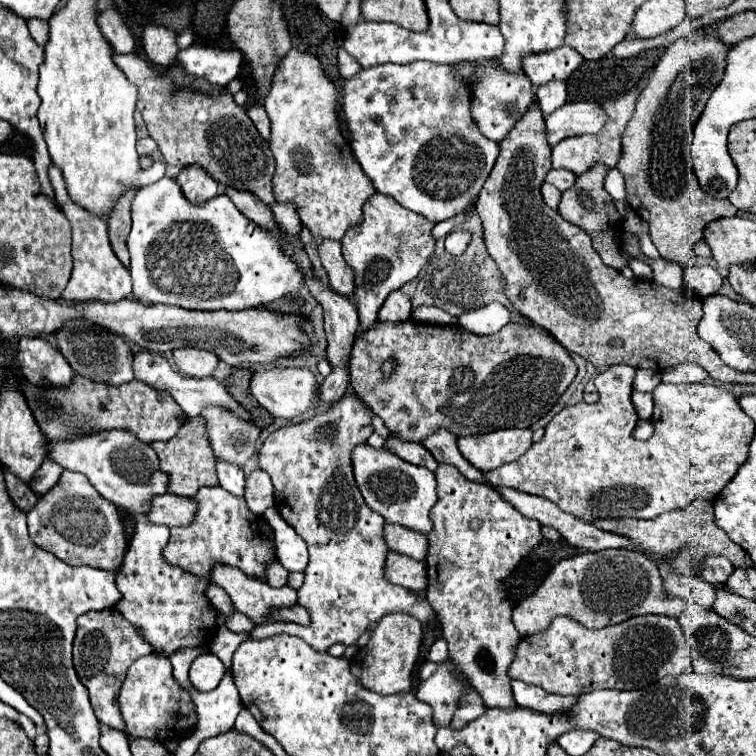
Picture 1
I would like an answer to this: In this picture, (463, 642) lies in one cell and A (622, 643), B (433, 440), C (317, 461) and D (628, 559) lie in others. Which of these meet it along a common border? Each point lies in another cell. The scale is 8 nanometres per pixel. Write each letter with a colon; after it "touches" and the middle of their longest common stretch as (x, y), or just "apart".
A: touches (512, 659)
B: touches (461, 472)
C: touches (431, 607)
D: touches (513, 622)

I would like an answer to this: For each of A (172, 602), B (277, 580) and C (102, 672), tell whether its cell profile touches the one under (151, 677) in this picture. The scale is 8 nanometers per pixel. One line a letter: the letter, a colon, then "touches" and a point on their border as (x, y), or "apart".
A: touches (161, 655)
B: apart
C: touches (121, 685)

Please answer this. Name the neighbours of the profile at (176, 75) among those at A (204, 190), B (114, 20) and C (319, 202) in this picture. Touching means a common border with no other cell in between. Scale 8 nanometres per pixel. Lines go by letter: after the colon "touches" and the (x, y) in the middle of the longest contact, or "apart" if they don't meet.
A: touches (205, 172)
B: touches (124, 52)
C: touches (274, 169)

